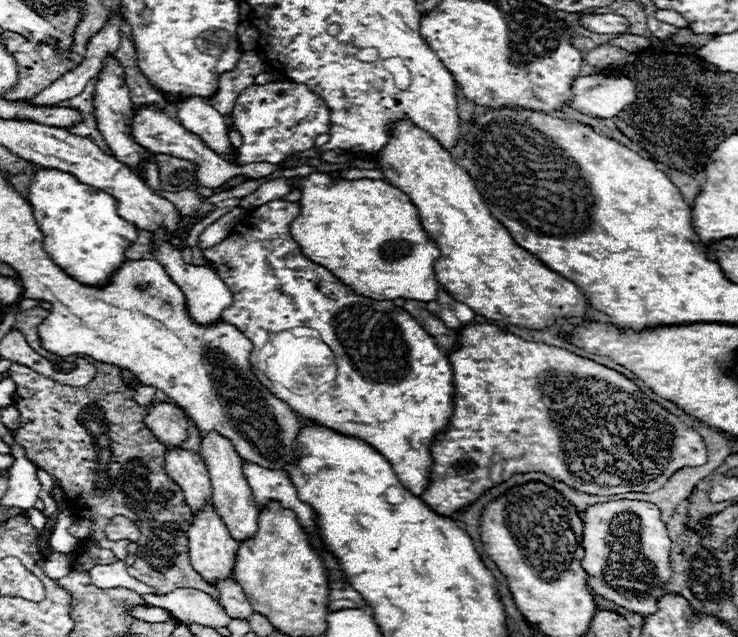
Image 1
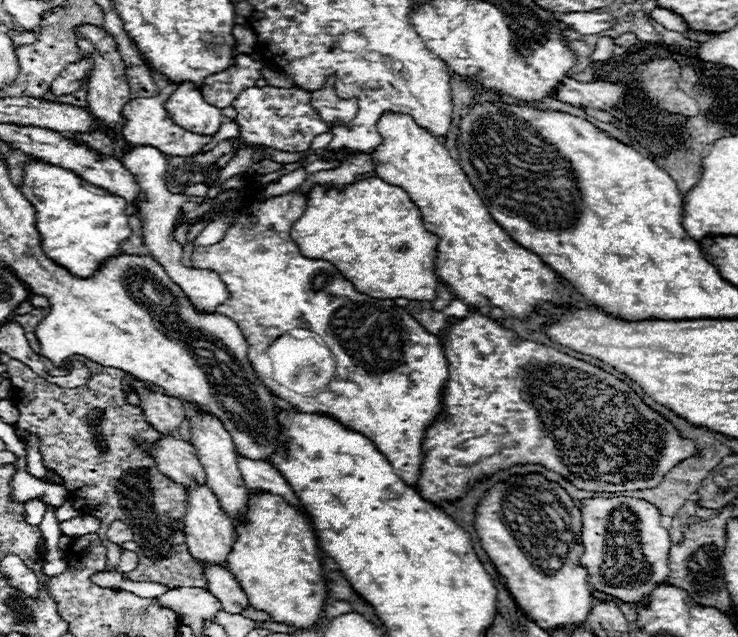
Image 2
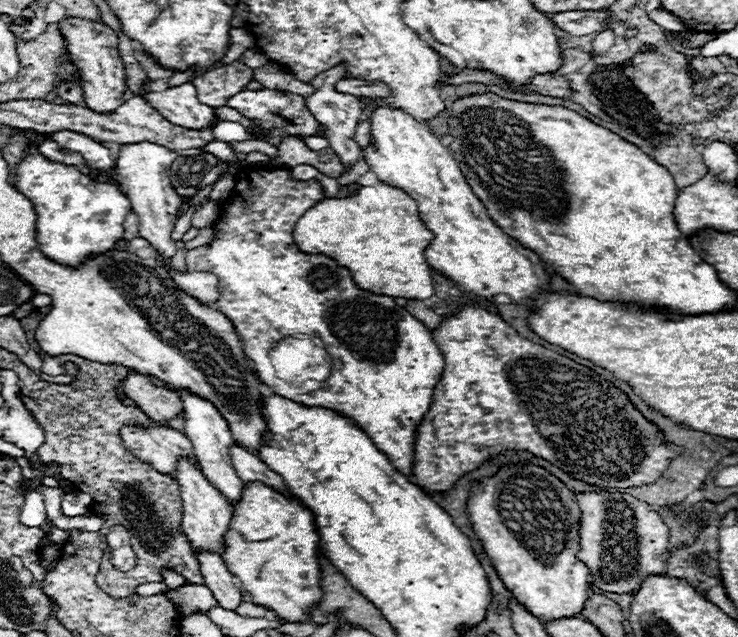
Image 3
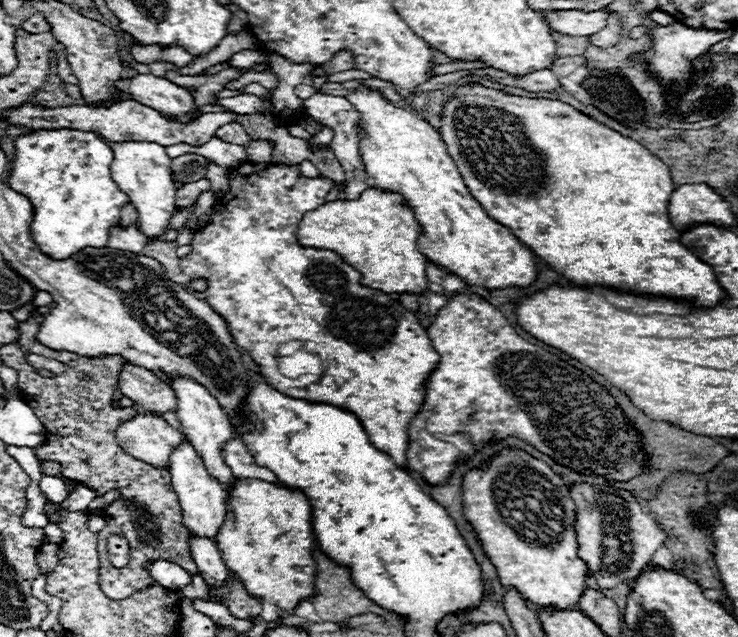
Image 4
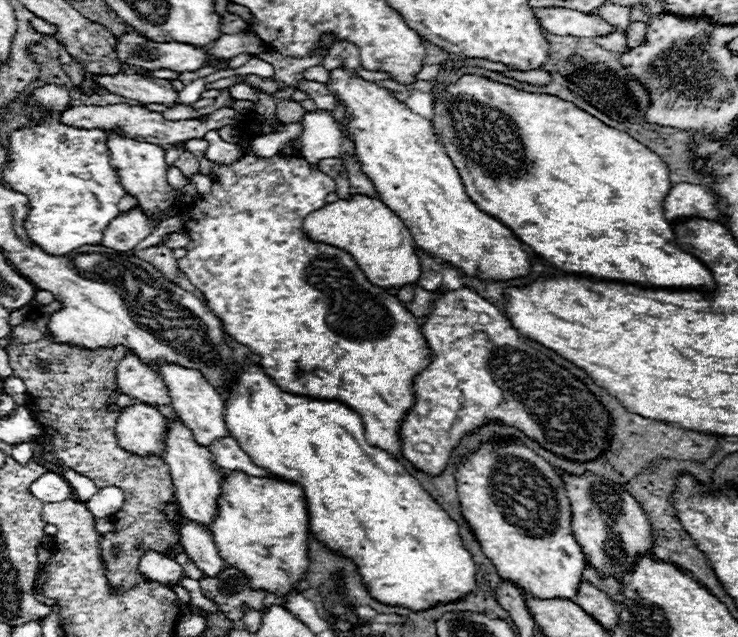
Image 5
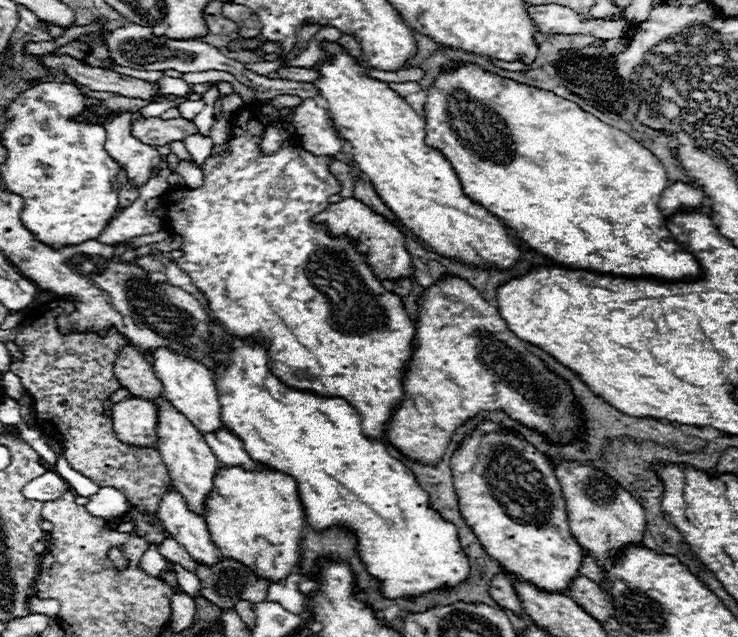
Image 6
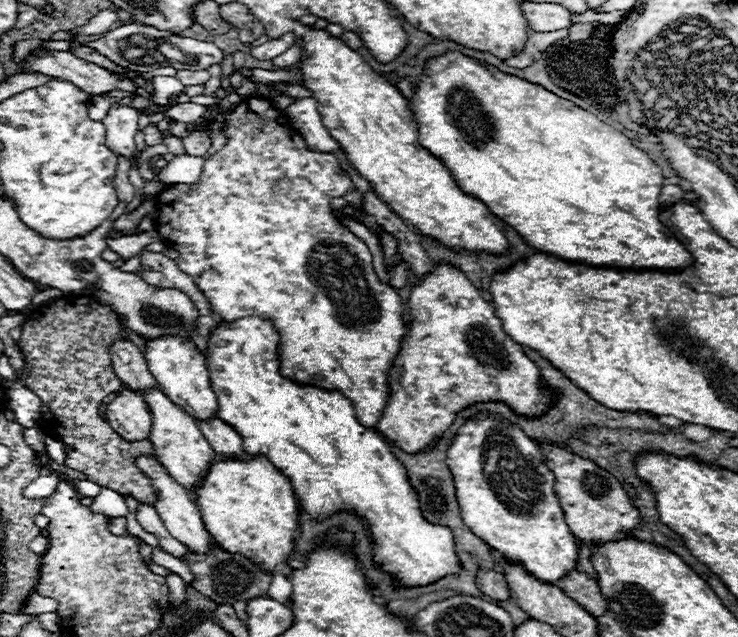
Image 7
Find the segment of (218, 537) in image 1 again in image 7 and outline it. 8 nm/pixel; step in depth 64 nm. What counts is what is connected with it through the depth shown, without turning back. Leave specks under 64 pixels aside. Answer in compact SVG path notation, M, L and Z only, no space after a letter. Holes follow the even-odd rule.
M154 388L150 392L144 392L144 400L148 402L148 406L152 410L150 442L154 444L158 460L162 462L166 472L170 472L170 476L174 476L174 480L178 480L178 484L182 484L182 488L186 488L186 492L196 496L204 484L204 478L206 478L210 466L214 464L214 460L218 456L210 448L210 444L206 444L206 438L202 436L194 418L188 416L186 412L182 412L180 406L170 402L170 398L162 394L162 390Z

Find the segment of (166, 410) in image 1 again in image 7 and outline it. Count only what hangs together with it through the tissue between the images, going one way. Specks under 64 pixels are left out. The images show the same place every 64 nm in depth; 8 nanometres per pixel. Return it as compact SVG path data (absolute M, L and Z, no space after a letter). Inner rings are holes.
M118 340L112 348L112 368L114 374L124 382L126 388L134 392L146 392L150 388L158 388L152 372L148 370L144 354L128 340Z

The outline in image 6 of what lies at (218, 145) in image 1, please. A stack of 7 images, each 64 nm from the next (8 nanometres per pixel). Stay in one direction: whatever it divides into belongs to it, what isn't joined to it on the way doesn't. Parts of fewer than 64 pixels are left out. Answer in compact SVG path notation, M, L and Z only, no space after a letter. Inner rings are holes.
M48 56L44 58L46 66L50 68L62 68L74 82L88 90L98 90L98 92L112 92L120 94L126 98L142 98L142 100L152 100L160 86L156 82L146 82L138 80L132 76L118 74L114 70L104 70L104 68L92 68L80 60L72 60L68 56Z

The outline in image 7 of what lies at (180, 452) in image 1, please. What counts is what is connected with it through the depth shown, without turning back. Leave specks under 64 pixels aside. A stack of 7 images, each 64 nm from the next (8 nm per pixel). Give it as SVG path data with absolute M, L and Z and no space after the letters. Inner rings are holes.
M120 390L120 396L106 406L106 420L126 442L148 440L152 430L152 412L140 392Z

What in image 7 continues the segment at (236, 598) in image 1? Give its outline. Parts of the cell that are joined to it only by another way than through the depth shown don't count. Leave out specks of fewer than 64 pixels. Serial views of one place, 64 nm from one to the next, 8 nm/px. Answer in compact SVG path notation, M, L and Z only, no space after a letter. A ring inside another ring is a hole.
M140 456L136 460L136 464L140 466L140 470L152 478L152 484L156 488L158 494L158 504L156 504L156 512L160 516L160 520L166 524L166 530L170 532L170 536L174 536L176 540L182 540L182 544L188 546L190 552L210 552L210 540L212 536L208 534L202 516L198 512L196 502L192 502L192 496L186 494L186 490L172 478L168 476L168 472L164 470L164 466L156 460L156 458L148 458L148 456Z

